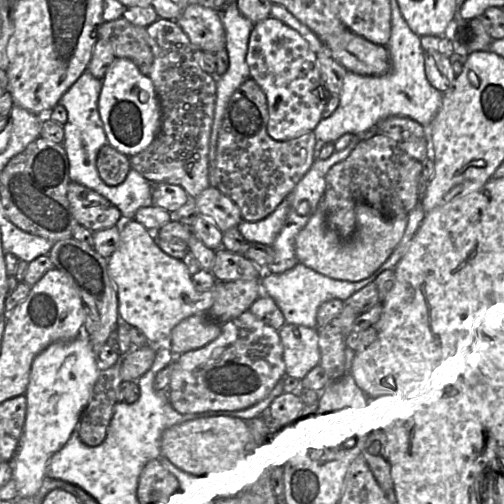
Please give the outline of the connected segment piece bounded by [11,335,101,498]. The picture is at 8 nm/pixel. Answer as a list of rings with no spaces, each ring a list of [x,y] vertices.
[[[87,336],[49,345],[32,362],[25,393],[27,409],[24,431],[18,450],[11,460],[12,479],[19,498],[34,496],[47,477],[52,456],[69,441],[86,408],[99,377],[99,366]]]

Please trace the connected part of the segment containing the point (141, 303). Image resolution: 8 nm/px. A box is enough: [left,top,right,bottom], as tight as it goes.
[108,220,199,345]

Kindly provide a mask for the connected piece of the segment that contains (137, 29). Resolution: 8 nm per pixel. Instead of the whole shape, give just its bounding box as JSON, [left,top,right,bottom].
[96,17,153,75]

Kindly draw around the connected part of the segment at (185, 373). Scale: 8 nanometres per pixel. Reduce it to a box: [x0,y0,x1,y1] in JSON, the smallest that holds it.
[169,311,285,414]

